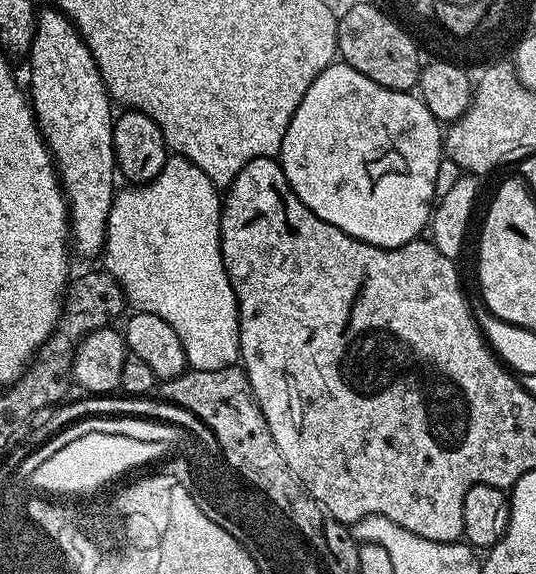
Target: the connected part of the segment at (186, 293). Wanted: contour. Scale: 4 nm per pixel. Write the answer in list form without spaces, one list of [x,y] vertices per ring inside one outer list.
[[[170,155],[163,170],[148,184],[125,186],[113,197],[105,231],[104,271],[121,283],[126,301],[136,311],[159,314],[183,342],[186,365],[192,370],[223,370],[238,363],[241,355],[237,295],[221,253],[221,206],[219,189],[185,156]]]

